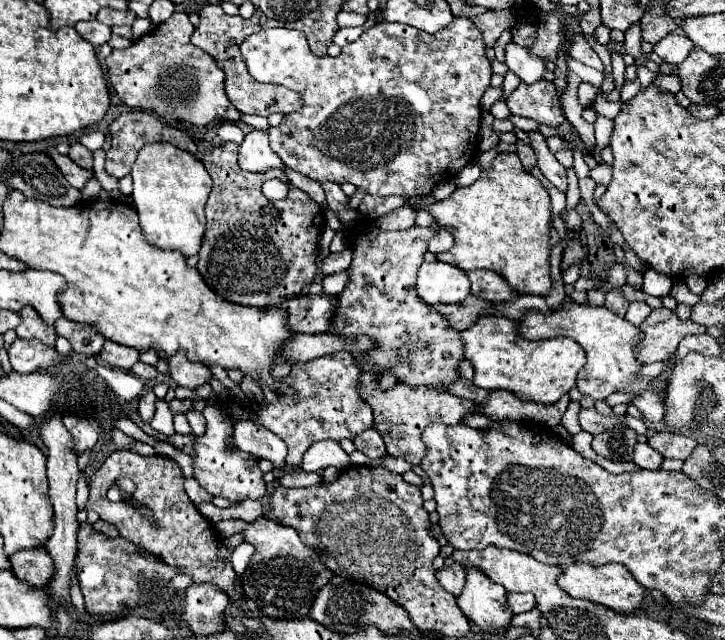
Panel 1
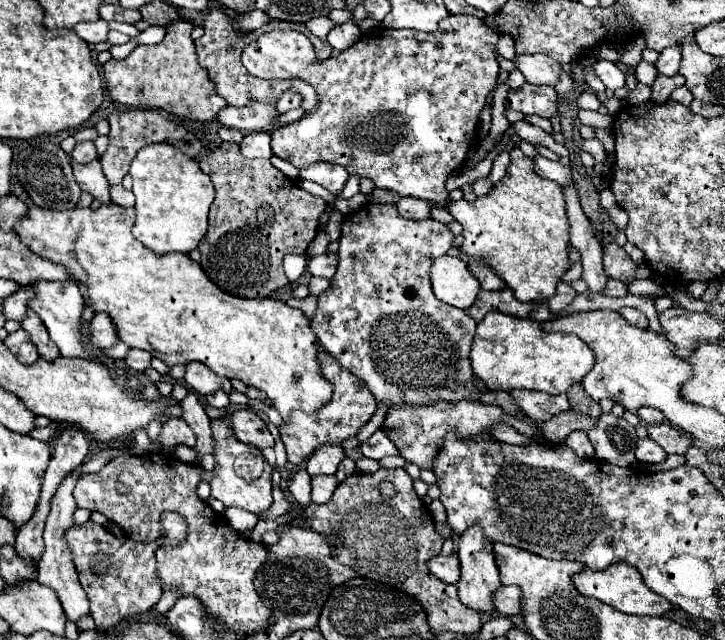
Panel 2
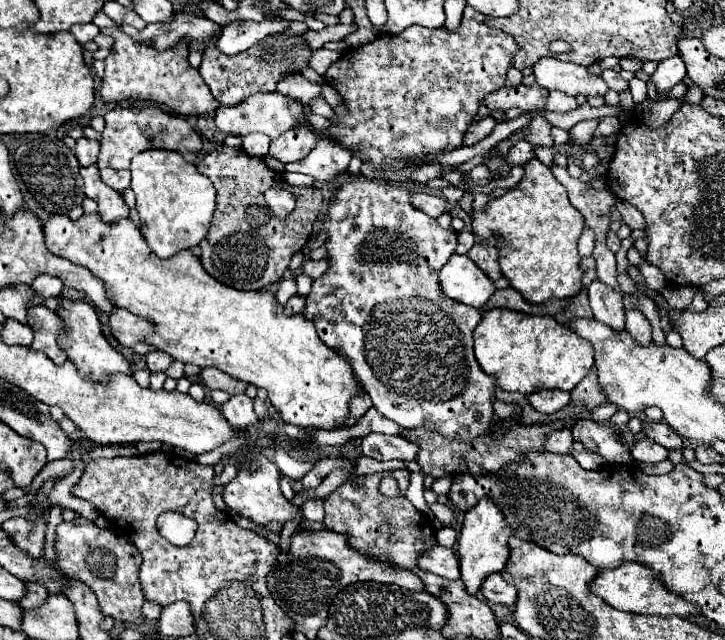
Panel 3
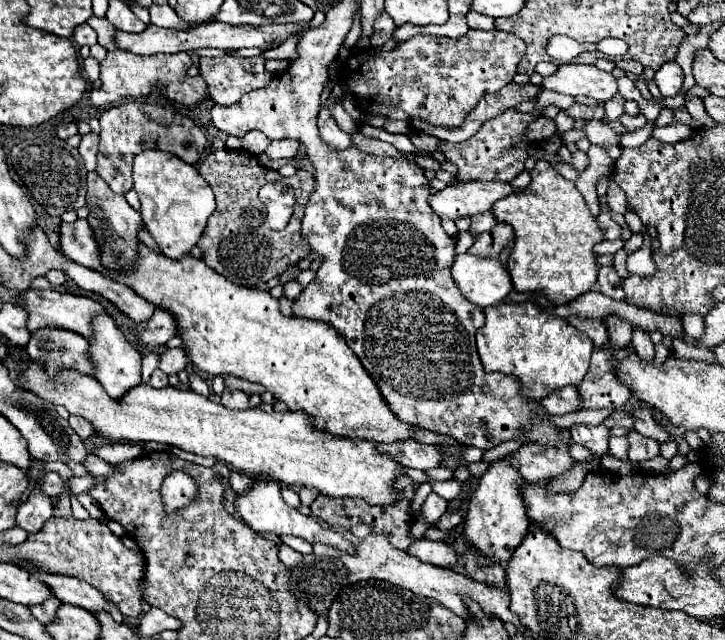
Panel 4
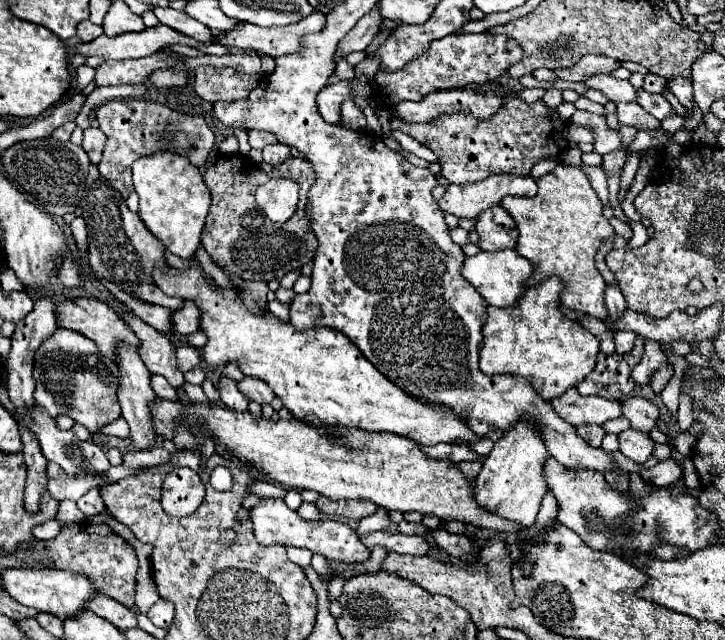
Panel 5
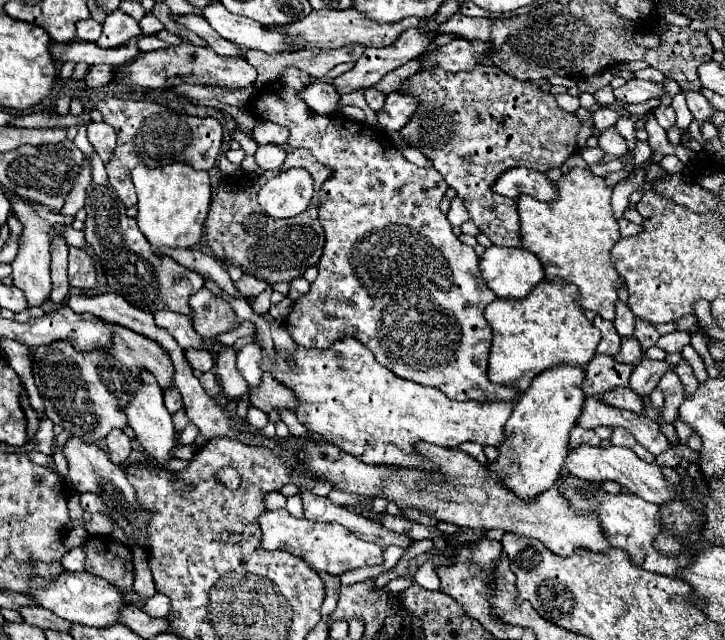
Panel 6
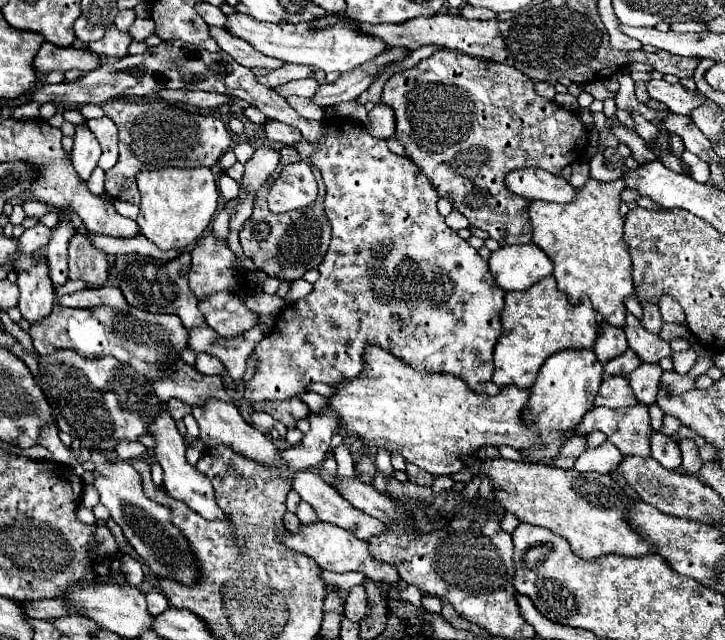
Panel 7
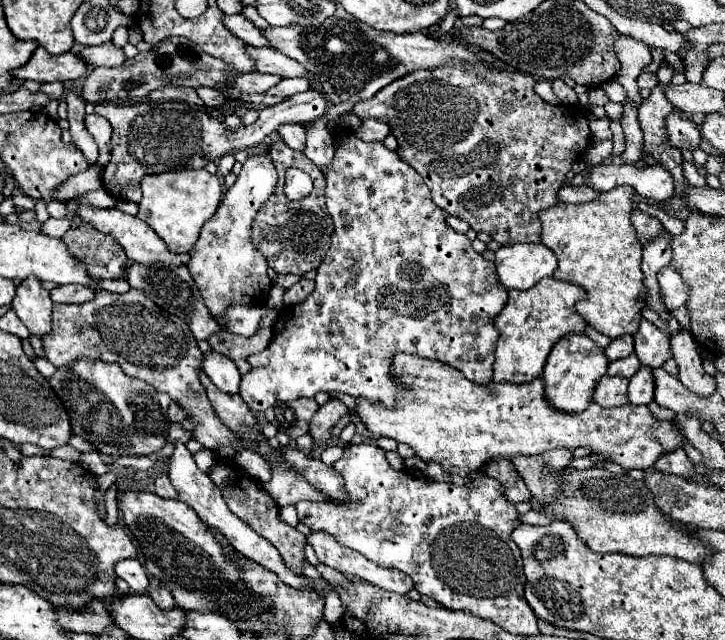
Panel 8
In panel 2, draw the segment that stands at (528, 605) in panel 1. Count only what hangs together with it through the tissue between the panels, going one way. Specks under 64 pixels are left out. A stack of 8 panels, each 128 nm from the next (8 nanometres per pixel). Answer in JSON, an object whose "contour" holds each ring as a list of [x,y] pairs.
{"contour":[[[500,586],[494,592],[494,608],[502,616],[514,616],[520,614],[520,588],[518,586]]]}

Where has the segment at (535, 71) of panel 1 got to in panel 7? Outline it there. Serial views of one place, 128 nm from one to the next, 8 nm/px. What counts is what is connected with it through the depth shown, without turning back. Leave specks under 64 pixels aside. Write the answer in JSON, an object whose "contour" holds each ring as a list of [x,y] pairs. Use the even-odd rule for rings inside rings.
{"contour":[[[650,80],[648,82],[648,96],[664,102],[670,112],[684,114],[684,116],[688,116],[694,108],[708,102],[708,98],[704,94],[700,94],[698,90],[688,90],[680,82],[670,84],[666,80]],[[590,82],[590,84],[584,84],[582,86],[588,94],[592,94],[596,100],[606,100],[606,98],[614,98],[614,94],[610,94],[604,86],[602,86],[602,82]]]}

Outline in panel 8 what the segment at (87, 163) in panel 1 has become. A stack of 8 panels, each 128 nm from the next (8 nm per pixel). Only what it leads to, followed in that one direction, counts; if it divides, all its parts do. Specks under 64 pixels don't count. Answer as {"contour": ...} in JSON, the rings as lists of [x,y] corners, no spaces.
{"contour":[[[88,114],[86,116],[86,128],[92,134],[92,138],[98,144],[98,166],[106,166],[110,160],[110,136],[112,136],[112,126],[106,118],[96,116],[96,114]]]}

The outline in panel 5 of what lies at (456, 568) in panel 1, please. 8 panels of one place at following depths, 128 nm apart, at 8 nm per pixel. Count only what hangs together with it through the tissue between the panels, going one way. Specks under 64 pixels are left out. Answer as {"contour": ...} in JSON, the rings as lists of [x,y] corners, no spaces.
{"contour":[[[370,532],[360,536],[364,546],[384,546],[386,550],[398,554],[412,554],[412,556],[426,556],[430,552],[428,542],[422,536],[406,536],[400,532]]]}

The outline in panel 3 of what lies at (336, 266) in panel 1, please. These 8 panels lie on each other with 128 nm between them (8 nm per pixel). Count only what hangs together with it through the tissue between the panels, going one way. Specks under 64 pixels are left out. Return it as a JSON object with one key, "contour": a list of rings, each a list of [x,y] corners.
{"contour":[[[308,260],[308,262],[304,262],[304,266],[302,266],[302,274],[306,274],[308,278],[318,278],[320,274],[324,274],[326,268],[328,268],[328,266],[326,266],[326,260],[322,260],[322,262],[312,262],[312,260]]]}

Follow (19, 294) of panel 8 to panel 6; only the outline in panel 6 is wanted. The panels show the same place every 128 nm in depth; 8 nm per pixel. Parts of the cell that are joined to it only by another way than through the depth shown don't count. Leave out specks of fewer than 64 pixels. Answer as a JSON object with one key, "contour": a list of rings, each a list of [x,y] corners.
{"contour":[[[10,198],[10,212],[22,222],[24,230],[22,230],[22,246],[18,248],[18,256],[12,262],[12,278],[14,284],[24,292],[26,300],[28,300],[28,308],[34,306],[42,306],[52,292],[52,282],[50,282],[50,230],[52,224],[48,224],[46,220],[42,220],[40,216],[34,214],[32,206],[20,198]]]}

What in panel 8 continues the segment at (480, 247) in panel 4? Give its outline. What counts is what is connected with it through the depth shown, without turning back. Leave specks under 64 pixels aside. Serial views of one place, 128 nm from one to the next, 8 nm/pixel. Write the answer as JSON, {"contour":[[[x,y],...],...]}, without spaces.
{"contour":[[[440,66],[432,72],[430,70],[418,70],[416,74],[408,74],[400,80],[384,86],[384,90],[380,90],[370,100],[356,102],[352,112],[360,120],[380,118],[390,126],[390,132],[396,136],[396,142],[398,142],[398,148],[396,148],[398,156],[404,162],[408,162],[412,168],[416,168],[416,172],[422,176],[424,184],[430,188],[432,200],[436,206],[440,206],[442,210],[446,210],[452,216],[466,220],[470,224],[470,228],[474,228],[476,232],[490,234],[492,240],[496,240],[500,246],[508,246],[508,244],[516,244],[516,242],[540,242],[542,224],[538,220],[538,212],[558,204],[558,190],[564,186],[566,172],[570,170],[574,158],[578,160],[582,150],[586,150],[586,146],[590,142],[590,128],[588,128],[588,116],[584,114],[582,108],[578,108],[578,106],[552,106],[552,104],[544,102],[534,92],[534,86],[536,86],[536,80],[530,74],[522,74],[522,72],[496,70],[496,74],[488,74],[488,78],[480,78],[480,74],[468,74],[466,70],[460,70],[456,66]]]}

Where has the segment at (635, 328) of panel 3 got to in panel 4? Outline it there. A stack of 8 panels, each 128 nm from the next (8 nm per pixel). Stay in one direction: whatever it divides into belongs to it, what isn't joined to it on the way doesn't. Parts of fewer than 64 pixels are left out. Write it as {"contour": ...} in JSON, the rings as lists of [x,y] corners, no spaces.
{"contour":[[[634,330],[634,334],[632,334],[632,346],[636,348],[636,354],[638,354],[640,360],[644,360],[644,362],[652,362],[654,360],[656,350],[654,350],[654,344],[652,344],[652,340],[650,340],[648,334],[644,334],[640,330]]]}

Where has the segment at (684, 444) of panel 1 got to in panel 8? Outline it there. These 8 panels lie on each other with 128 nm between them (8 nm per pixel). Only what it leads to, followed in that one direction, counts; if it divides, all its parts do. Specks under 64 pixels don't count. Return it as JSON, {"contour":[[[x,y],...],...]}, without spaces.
{"contour":[[[602,376],[594,388],[592,400],[604,406],[624,406],[628,402],[626,398],[628,380],[622,376]]]}

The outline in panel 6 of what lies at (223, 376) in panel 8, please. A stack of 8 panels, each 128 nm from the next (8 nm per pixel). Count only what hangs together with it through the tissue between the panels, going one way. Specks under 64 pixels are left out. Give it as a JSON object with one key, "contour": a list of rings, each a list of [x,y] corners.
{"contour":[[[186,350],[186,358],[188,358],[190,366],[200,372],[208,372],[214,366],[214,358],[208,350]]]}

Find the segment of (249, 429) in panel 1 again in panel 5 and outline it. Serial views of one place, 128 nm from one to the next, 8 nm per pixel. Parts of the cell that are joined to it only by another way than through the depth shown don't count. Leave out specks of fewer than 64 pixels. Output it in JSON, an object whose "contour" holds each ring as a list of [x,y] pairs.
{"contour":[[[222,376],[220,382],[218,382],[218,392],[220,392],[220,400],[232,408],[232,410],[240,410],[240,412],[246,412],[248,410],[248,404],[250,400],[238,390],[238,382],[228,378],[228,376]]]}

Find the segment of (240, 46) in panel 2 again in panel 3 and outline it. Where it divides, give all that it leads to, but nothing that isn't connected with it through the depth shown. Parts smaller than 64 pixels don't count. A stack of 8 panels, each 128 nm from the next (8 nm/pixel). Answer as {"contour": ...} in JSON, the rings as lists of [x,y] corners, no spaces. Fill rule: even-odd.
{"contour":[[[277,34],[264,38],[258,45],[260,48],[250,48],[236,56],[224,56],[218,52],[214,42],[206,44],[206,50],[202,54],[200,74],[208,84],[212,96],[222,106],[236,106],[254,92],[276,90],[278,80],[282,80],[286,74],[300,72],[300,68],[308,66],[308,60],[312,55],[312,50],[305,43],[302,35]],[[322,96],[314,98],[314,100],[310,102],[310,108],[312,108],[312,112],[314,112],[314,114],[320,114],[320,116],[324,116],[324,118],[332,118],[332,116],[334,116],[332,106],[330,106]]]}

